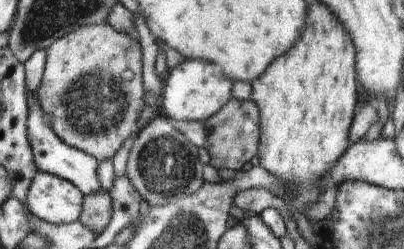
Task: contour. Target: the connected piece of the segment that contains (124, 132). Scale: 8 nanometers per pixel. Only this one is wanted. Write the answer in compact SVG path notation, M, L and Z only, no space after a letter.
M109 23L80 26L46 48L46 68L37 100L52 116L51 128L65 144L94 156L98 162L113 158L128 136L137 130L137 118L144 110L142 48L135 36L116 31Z

